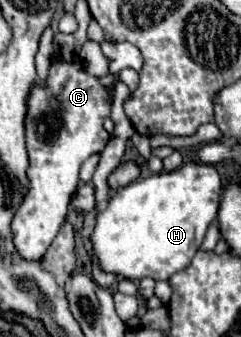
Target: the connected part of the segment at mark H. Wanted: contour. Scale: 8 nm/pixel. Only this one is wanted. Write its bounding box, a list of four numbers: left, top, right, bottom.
[91,161,221,281]

